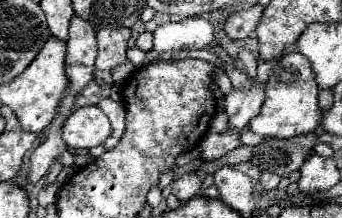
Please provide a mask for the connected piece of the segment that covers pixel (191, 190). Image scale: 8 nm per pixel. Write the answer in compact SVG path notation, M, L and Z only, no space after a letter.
M187 172L187 174L179 176L179 178L171 184L173 194L175 194L181 202L187 202L189 198L197 196L199 188L201 188L201 178L199 178L199 174L195 174L195 172Z

